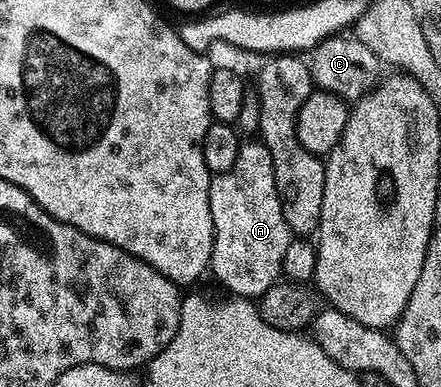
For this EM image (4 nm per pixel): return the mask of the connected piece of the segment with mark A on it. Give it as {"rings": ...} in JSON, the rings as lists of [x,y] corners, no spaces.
{"rings":[[[253,139],[253,141],[245,140],[238,151],[238,160],[235,161],[234,167],[228,173],[215,174],[210,183],[210,215],[214,223],[214,247],[212,248],[212,263],[210,266],[211,276],[216,276],[226,288],[229,294],[235,295],[240,299],[259,299],[270,286],[277,284],[282,277],[282,255],[286,255],[286,247],[290,247],[290,243],[294,239],[294,234],[286,223],[286,215],[282,215],[282,203],[278,195],[278,187],[274,179],[274,159],[270,159],[270,151],[264,146],[263,141]]]}

